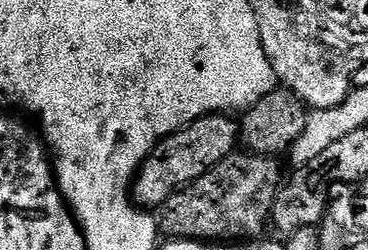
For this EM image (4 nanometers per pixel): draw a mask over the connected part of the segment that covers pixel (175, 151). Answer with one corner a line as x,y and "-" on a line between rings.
226,112
205,114
200,120
193,122
191,126
186,126
182,130
163,138
156,149
143,160
142,166
134,176
132,183
134,205
139,208
161,208
179,190
189,186
190,183
196,181
200,176
204,176
212,168
216,168
216,164
220,164
220,160
224,160
230,154
235,153
240,146
240,126
235,119
233,122
230,118
233,117

